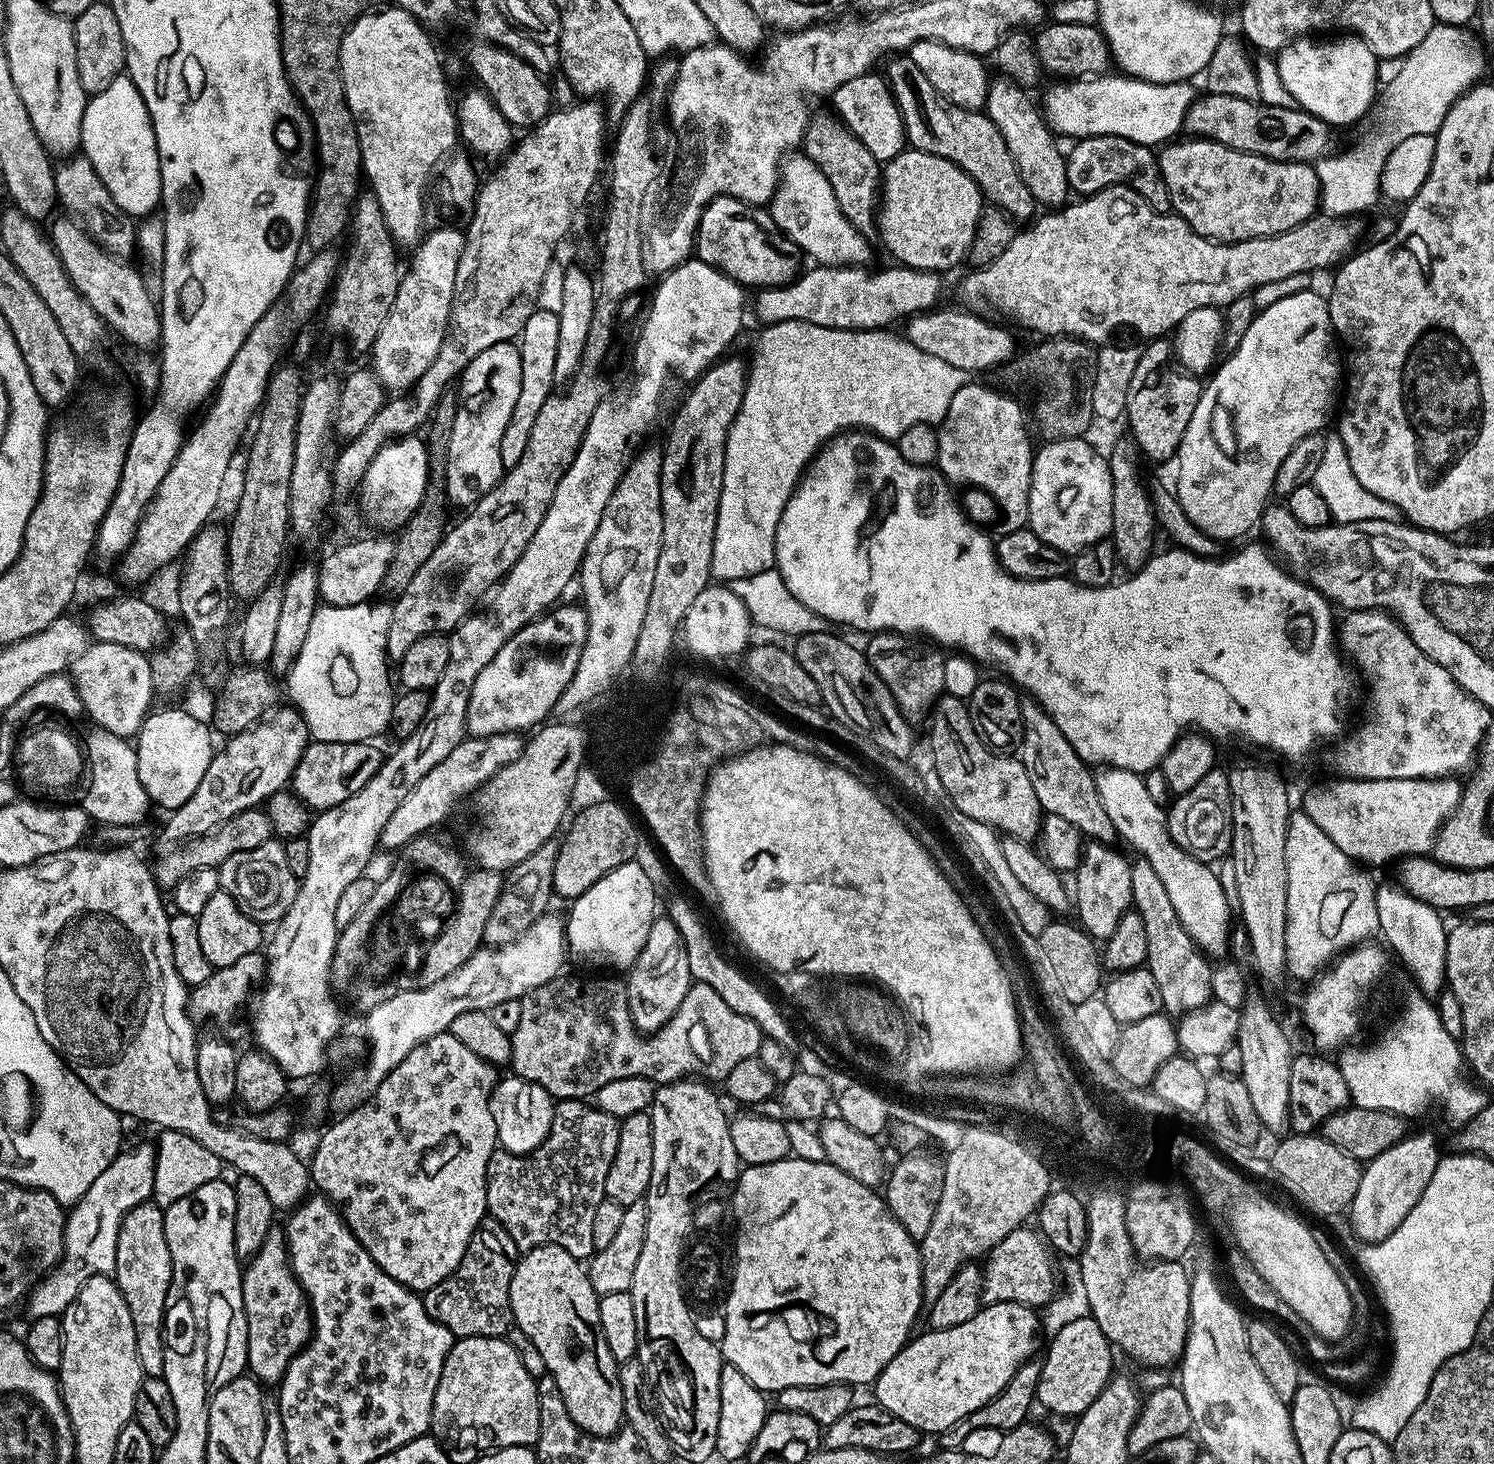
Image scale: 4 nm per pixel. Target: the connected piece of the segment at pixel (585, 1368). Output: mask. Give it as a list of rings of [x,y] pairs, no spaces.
[[[543,1244],[527,1249],[517,1259],[516,1269],[510,1278],[510,1310],[515,1327],[520,1328],[522,1334],[534,1342],[534,1346],[538,1346],[545,1373],[558,1382],[558,1394],[562,1394],[562,1402],[566,1402],[566,1414],[574,1418],[582,1431],[592,1436],[612,1436],[625,1423],[624,1399],[620,1385],[620,1365],[616,1363],[614,1354],[610,1354],[606,1338],[602,1338],[599,1305],[600,1297],[596,1295],[594,1286],[590,1286],[585,1265],[562,1250],[562,1246]]]

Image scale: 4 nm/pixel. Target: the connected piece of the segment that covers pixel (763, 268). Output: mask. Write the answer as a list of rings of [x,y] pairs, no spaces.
[[[719,196],[704,207],[696,231],[695,259],[712,264],[739,284],[753,289],[785,285],[801,271],[802,253],[793,240],[781,232],[767,207],[745,204],[733,196]]]

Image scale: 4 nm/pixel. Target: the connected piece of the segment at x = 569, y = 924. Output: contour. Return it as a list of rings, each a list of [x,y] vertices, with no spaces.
[[[637,862],[620,864],[610,874],[598,878],[586,894],[571,901],[572,908],[566,915],[564,934],[566,948],[580,960],[597,964],[600,968],[631,969],[642,946],[646,946],[646,934],[658,919],[656,912],[656,888],[648,872]]]

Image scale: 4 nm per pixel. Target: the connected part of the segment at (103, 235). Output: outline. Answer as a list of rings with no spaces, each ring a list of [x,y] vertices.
[[[73,154],[67,158],[61,159],[54,168],[56,174],[56,198],[62,205],[64,204],[65,213],[71,214],[79,222],[82,227],[98,241],[103,248],[110,254],[121,258],[131,257],[131,252],[137,251],[136,246],[136,230],[138,227],[137,221],[133,217],[128,216],[123,212],[122,207],[114,202],[114,198],[110,196],[109,190],[106,188],[106,183],[98,176],[97,170],[83,154]]]

